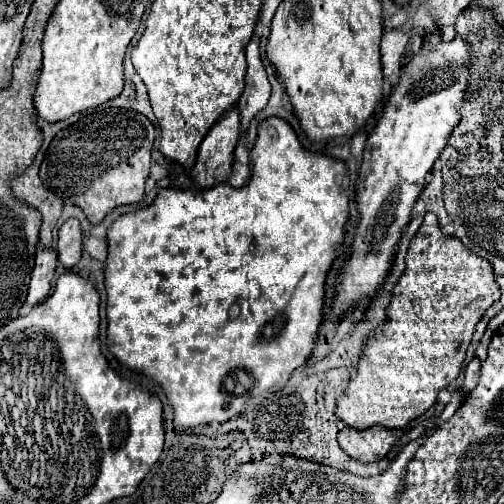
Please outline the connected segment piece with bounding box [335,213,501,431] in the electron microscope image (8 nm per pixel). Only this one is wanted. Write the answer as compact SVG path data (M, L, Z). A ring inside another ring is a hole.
M435 213L425 215L417 235L409 245L405 263L407 269L391 293L387 321L373 331L373 337L363 349L357 377L337 399L337 417L357 431L363 431L371 425L405 429L413 419L431 409L435 405L437 393L459 377L475 325L501 295L499 285L495 283L493 265L489 265L487 259L471 253L457 237L445 237L439 229Z

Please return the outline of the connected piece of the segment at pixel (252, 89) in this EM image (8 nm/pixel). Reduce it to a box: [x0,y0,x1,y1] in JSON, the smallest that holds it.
[239,35,271,131]

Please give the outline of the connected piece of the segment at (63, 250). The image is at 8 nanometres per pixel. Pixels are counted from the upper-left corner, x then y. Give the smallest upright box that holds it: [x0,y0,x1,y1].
[57,219,81,269]

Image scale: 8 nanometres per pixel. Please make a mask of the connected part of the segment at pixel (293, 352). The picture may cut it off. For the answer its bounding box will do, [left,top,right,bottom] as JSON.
[105,117,349,429]

